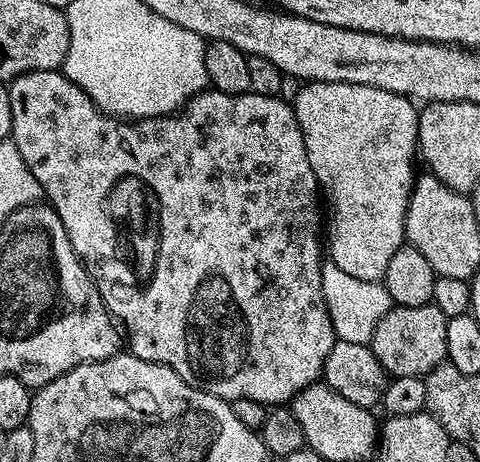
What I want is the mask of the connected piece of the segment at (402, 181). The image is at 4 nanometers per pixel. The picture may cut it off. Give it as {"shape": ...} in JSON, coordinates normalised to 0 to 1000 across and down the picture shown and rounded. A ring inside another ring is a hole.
{"shape":[[[642,175],[627,186],[613,216],[617,260],[629,279],[629,297],[638,305],[638,331],[646,340],[646,366],[654,366],[658,403],[671,416],[673,437],[679,442],[679,543],[688,550],[688,565],[713,582],[713,591],[729,591],[729,600],[746,600],[746,608],[771,608],[773,613],[798,606],[804,591],[804,574],[829,548],[833,535],[844,532],[846,511],[842,504],[842,481],[846,478],[846,452],[850,431],[858,422],[858,398],[867,394],[871,364],[871,262],[875,240],[869,225],[852,208],[813,201],[804,193],[788,193],[771,184],[746,184],[744,180],[660,180]]]}

